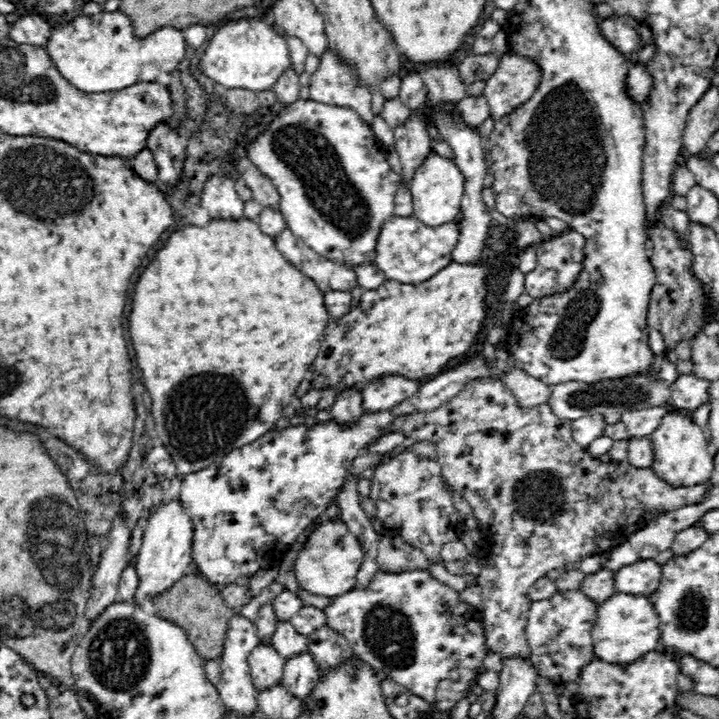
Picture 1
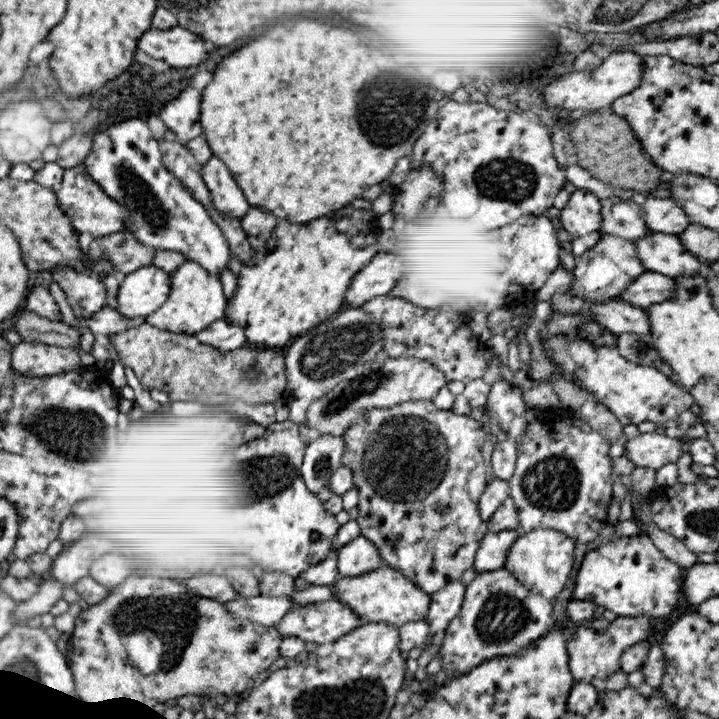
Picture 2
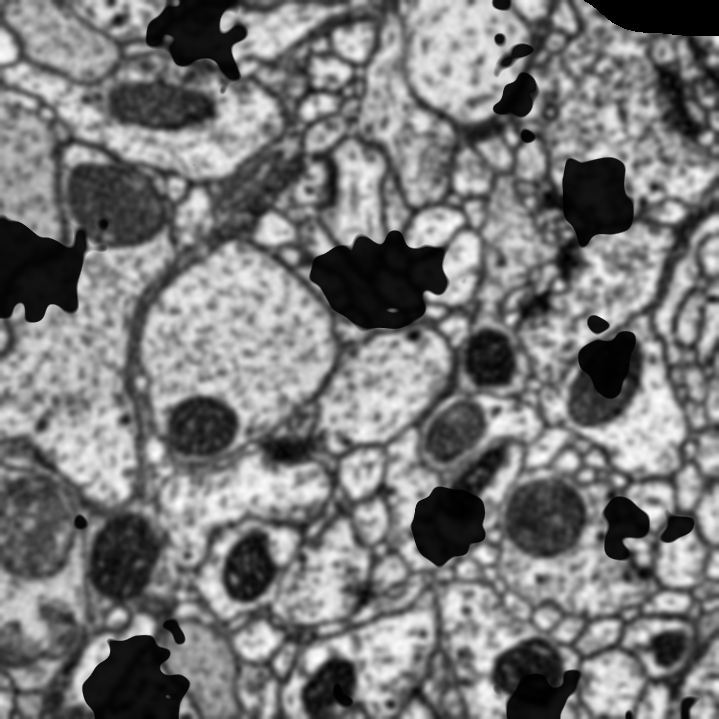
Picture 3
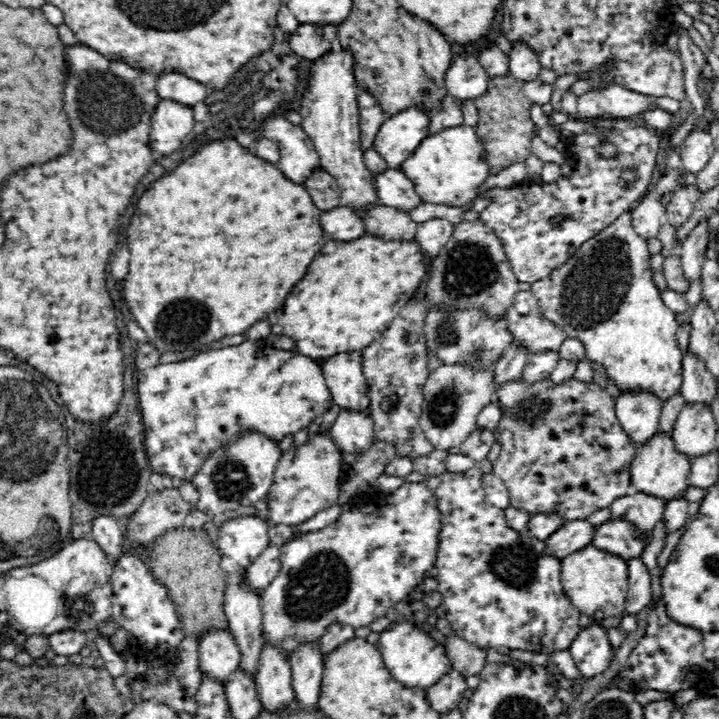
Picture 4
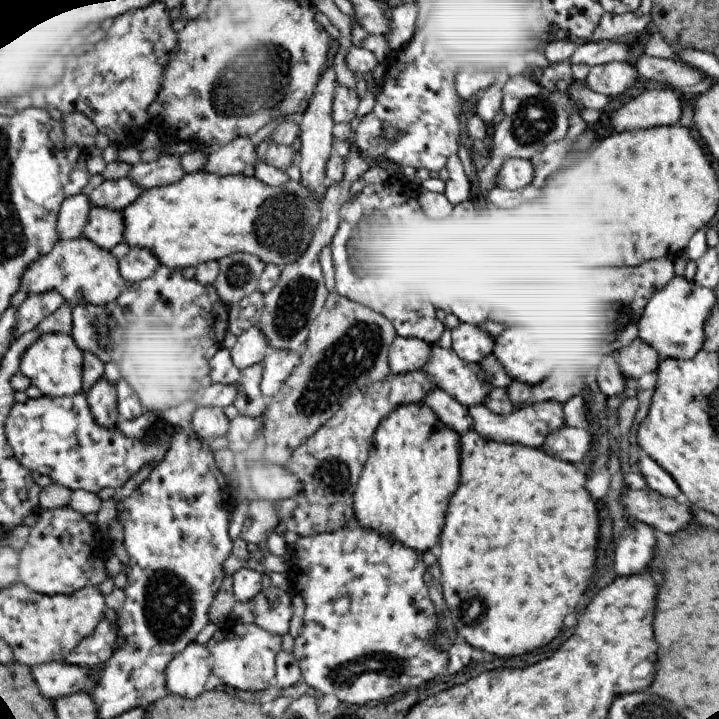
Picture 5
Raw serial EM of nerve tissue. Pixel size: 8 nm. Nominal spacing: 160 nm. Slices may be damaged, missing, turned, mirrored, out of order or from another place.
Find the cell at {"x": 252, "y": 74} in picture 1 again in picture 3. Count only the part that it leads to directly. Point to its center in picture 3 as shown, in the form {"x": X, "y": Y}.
{"x": 326, "y": 73}

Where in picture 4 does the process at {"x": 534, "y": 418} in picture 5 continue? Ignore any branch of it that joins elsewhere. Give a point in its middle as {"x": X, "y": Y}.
{"x": 298, "y": 157}

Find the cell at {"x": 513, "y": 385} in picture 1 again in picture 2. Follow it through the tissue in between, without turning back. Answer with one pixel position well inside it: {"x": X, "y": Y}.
{"x": 383, "y": 385}

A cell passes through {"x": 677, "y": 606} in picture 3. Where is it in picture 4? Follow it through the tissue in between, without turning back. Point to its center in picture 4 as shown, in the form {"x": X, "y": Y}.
{"x": 644, "y": 512}

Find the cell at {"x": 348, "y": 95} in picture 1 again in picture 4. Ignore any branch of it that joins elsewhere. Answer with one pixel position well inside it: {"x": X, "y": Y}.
{"x": 330, "y": 115}

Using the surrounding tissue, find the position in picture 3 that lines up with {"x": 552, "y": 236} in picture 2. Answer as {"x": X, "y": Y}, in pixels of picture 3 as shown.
{"x": 296, "y": 608}

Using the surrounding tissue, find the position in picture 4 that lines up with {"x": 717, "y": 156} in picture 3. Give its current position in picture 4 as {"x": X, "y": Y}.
{"x": 705, "y": 47}

